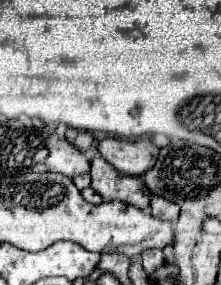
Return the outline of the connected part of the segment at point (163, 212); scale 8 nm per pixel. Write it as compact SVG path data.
M161 195L151 197L151 215L157 219L175 221L179 217L179 207Z

